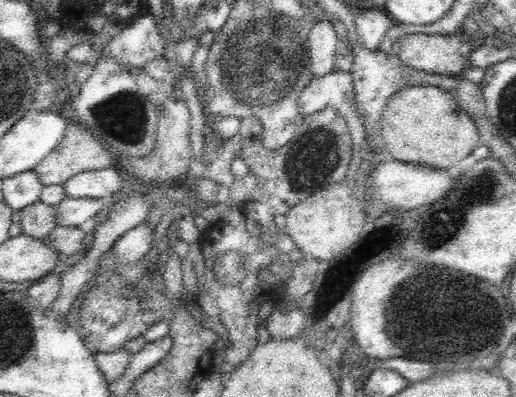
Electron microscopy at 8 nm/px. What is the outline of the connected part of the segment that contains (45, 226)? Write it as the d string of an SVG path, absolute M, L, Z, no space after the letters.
M37 201L19 211L22 214L22 233L36 239L46 239L56 228L56 208Z

